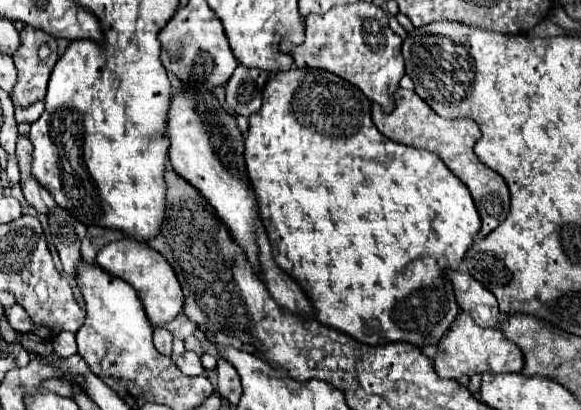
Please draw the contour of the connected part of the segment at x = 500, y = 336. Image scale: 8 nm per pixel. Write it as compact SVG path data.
M461 312L453 322L453 326L449 328L449 332L439 342L433 364L441 378L459 378L485 372L521 372L525 360L521 348L511 340L507 340L499 326L481 328L473 322L469 312Z

